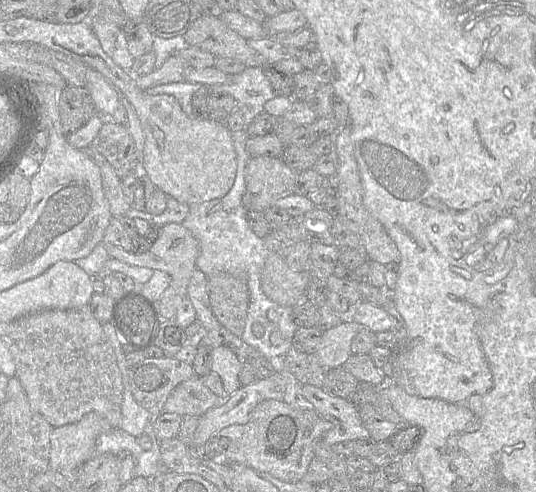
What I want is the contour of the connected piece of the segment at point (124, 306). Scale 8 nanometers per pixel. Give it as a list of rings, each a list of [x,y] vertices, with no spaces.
[[[125,294],[117,300],[112,323],[119,340],[125,336],[137,349],[148,346],[157,335],[152,308],[140,296]]]

